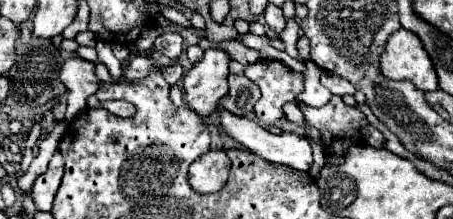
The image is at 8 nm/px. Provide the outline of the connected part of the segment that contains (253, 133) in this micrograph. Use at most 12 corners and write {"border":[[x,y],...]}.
{"border":[[218,110],[232,140],[266,162],[309,172],[308,138],[272,134],[258,122]]}

